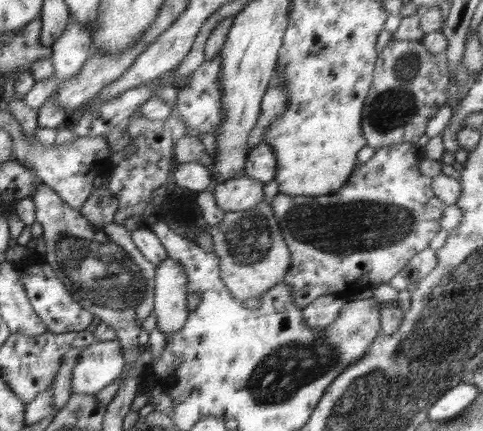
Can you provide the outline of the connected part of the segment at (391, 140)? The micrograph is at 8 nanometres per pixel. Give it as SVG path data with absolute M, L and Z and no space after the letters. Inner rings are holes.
M391 39L377 55L370 92L362 109L366 145L377 150L399 143L415 144L424 135L428 122L447 103L450 79L445 52L432 55L426 51L422 39Z

